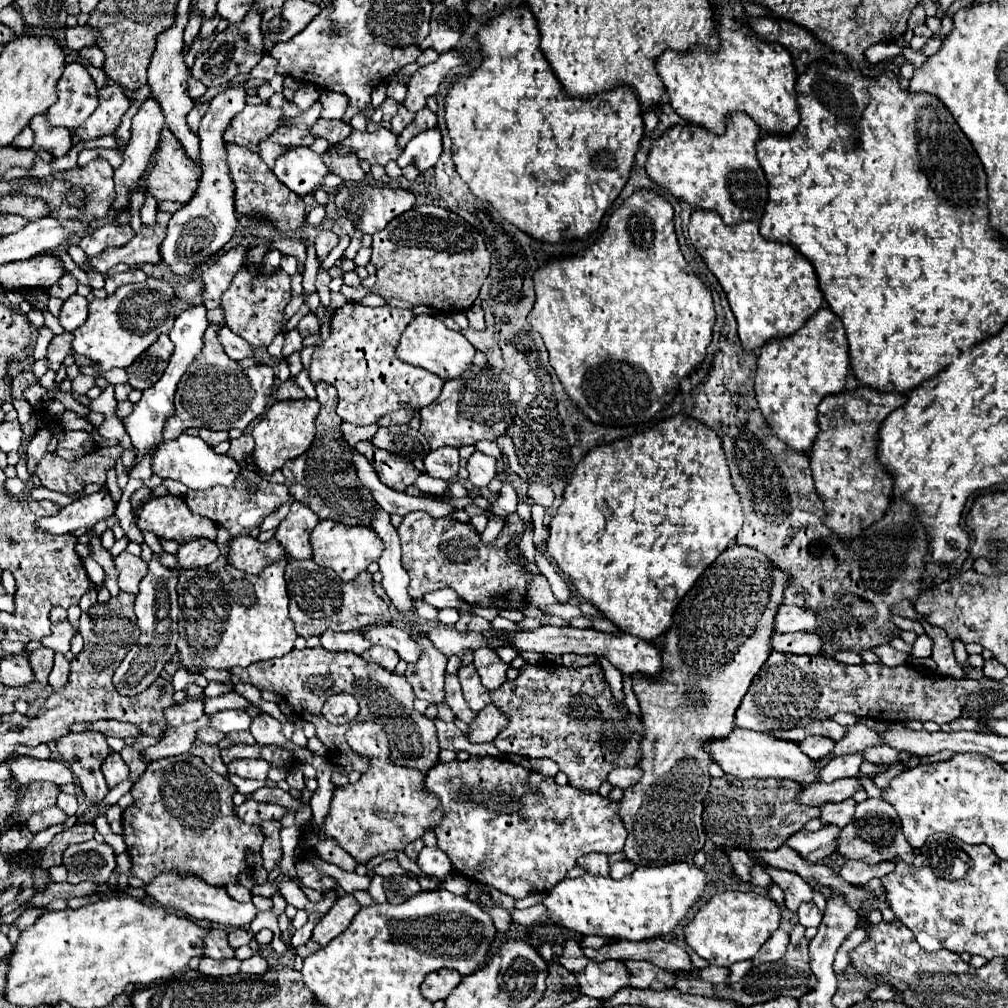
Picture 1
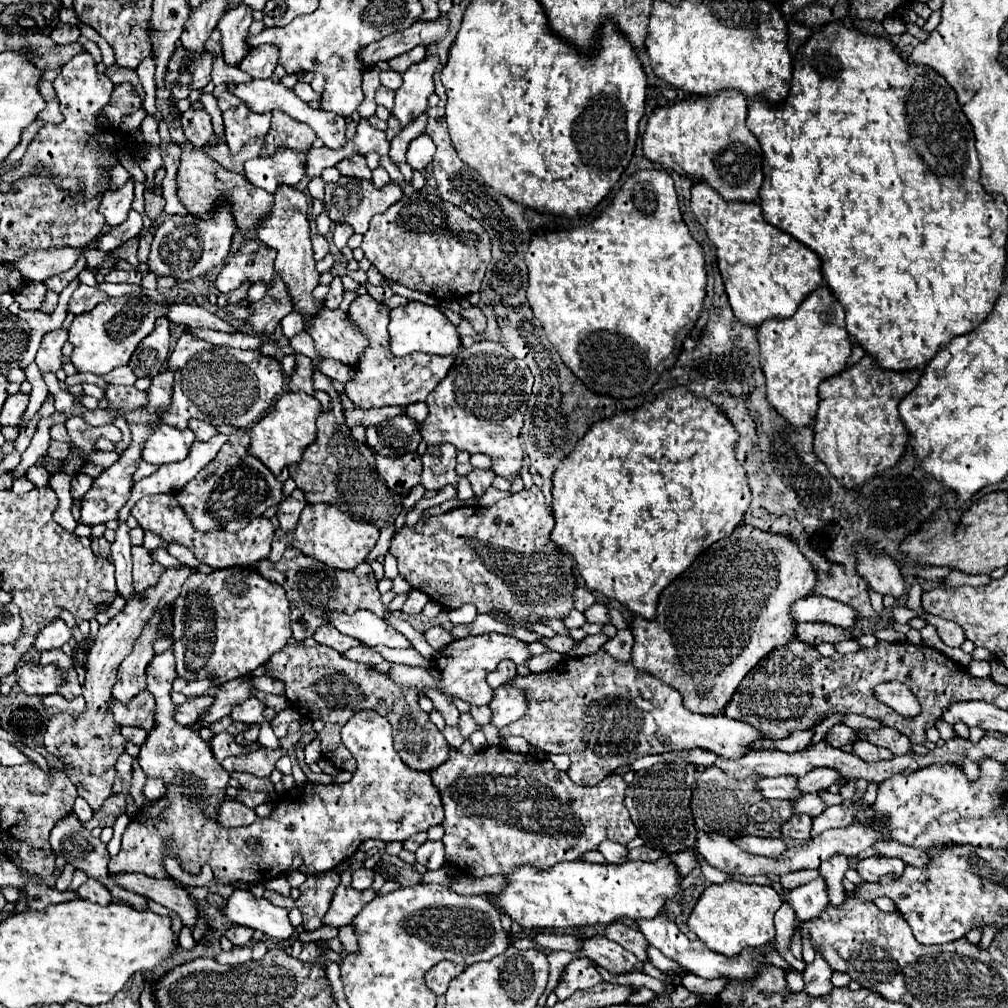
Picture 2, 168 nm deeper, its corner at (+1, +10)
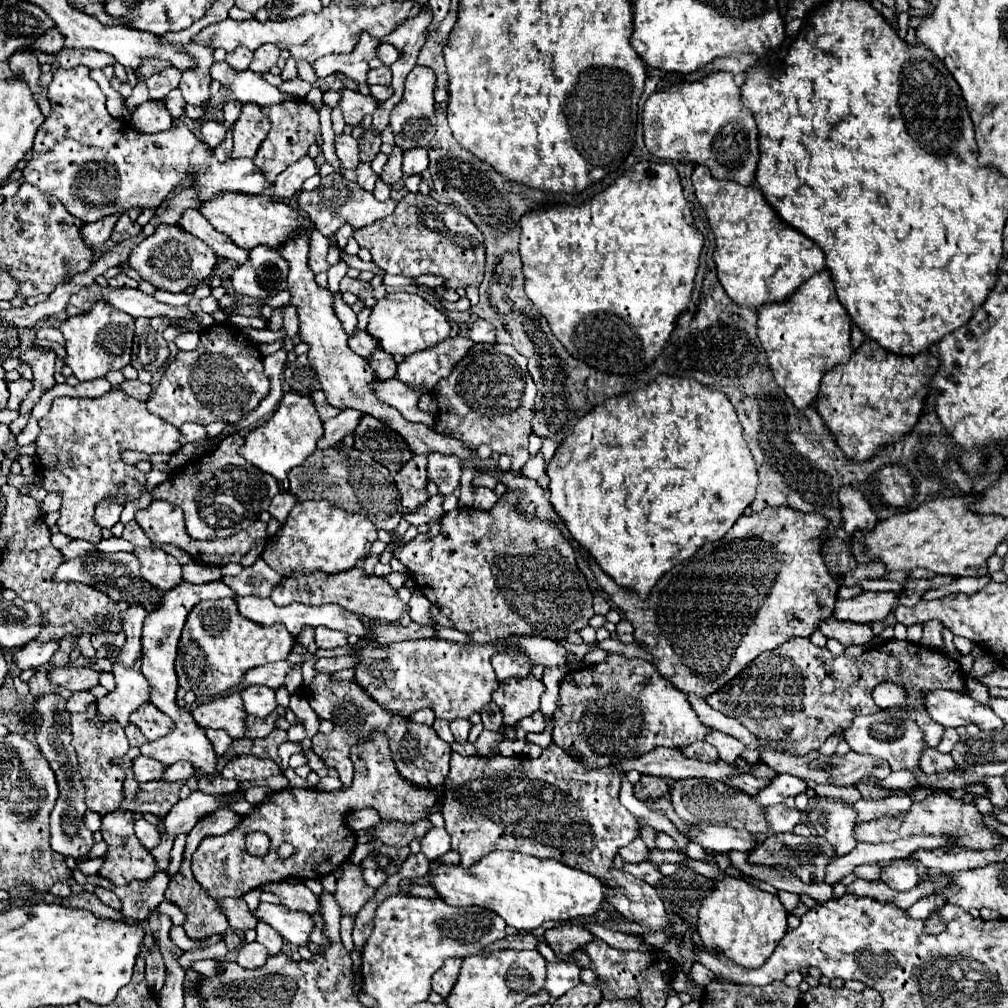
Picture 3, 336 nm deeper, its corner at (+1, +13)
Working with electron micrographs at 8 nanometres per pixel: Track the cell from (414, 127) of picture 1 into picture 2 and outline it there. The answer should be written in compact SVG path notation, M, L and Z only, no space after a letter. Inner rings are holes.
M426 114L418 116L414 122L410 122L406 128L402 128L402 132L392 140L392 146L390 146L390 158L392 158L392 162L394 162L396 166L406 162L404 154L406 154L408 144L410 144L418 134L422 134L424 128L426 128Z

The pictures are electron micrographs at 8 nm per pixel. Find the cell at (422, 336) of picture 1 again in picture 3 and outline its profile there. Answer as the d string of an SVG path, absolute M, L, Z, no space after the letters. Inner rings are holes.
M390 293L382 299L372 309L370 323L368 323L368 333L382 343L382 351L390 355L408 355L418 349L428 349L450 335L450 323L444 313L440 313L434 305L430 305L426 299L422 299L416 293Z

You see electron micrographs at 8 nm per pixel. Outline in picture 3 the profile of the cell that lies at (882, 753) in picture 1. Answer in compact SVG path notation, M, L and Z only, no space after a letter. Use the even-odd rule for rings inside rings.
M854 751L846 753L846 755L830 755L830 757L820 757L820 761L834 761L836 769L834 773L830 773L834 785L854 785L864 777L878 777L884 779L890 775L890 765L886 765L886 761L876 759L876 757L868 757L868 755L858 755Z

